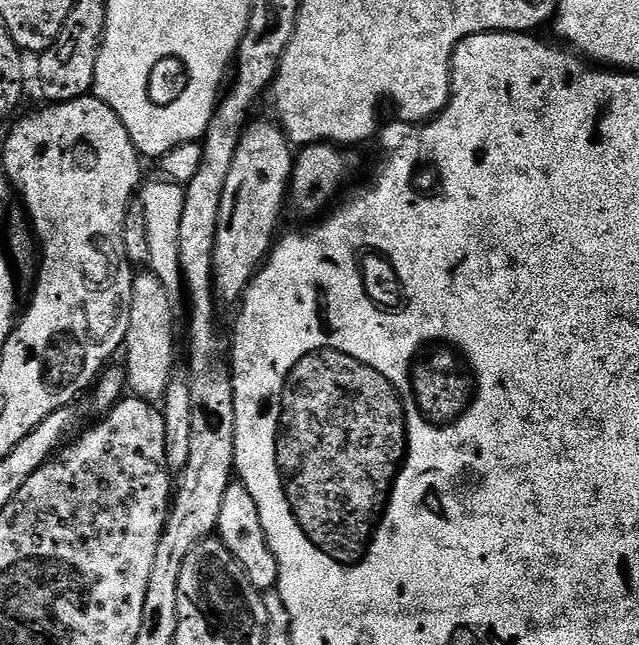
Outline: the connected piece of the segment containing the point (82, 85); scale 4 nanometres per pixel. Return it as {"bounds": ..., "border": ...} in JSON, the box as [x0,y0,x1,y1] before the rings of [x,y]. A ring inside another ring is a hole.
{"bounds":[39,2,104,102],"border":[[[84,2],[77,3],[76,9],[72,11],[67,22],[62,26],[58,38],[46,51],[39,53],[40,60],[40,84],[44,87],[45,101],[63,102],[65,100],[75,100],[78,96],[89,95],[93,91],[96,83],[96,73],[98,71],[98,61],[100,50],[104,43],[104,12],[91,12],[84,5]]]}

